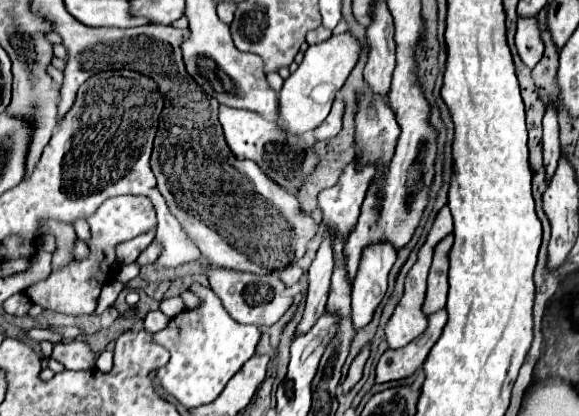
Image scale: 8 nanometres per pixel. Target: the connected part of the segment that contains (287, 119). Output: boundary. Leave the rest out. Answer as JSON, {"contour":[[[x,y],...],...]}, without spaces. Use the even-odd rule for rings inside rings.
{"contour":[[[351,33],[331,35],[327,41],[309,45],[305,59],[295,73],[289,75],[279,93],[279,123],[285,125],[287,133],[313,131],[329,115],[335,93],[343,87],[351,69],[357,65],[361,43]]]}

